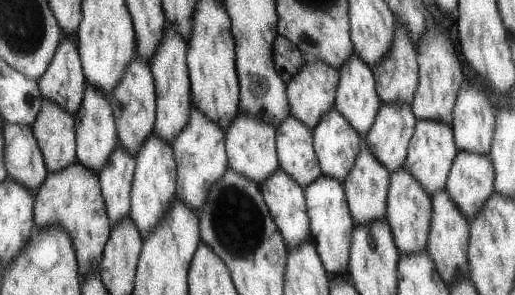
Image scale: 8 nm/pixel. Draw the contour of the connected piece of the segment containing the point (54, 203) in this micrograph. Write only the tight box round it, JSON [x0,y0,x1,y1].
[32,161,111,278]

